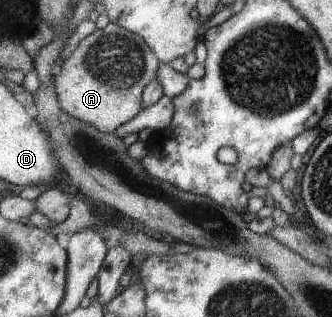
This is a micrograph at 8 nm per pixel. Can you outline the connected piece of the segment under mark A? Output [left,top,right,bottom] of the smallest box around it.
[54,21,159,134]

